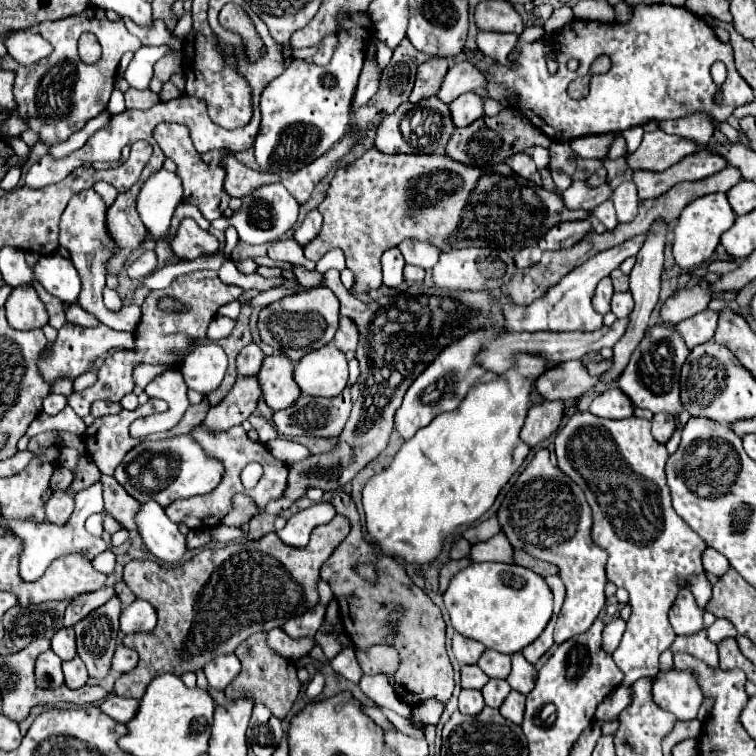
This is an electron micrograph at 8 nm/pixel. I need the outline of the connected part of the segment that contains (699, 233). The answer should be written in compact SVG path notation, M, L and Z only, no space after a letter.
M713 193L713 195L705 195L695 199L693 203L689 203L683 211L681 217L675 225L675 243L673 243L673 257L677 261L679 267L691 269L691 267L699 267L703 265L715 251L715 247L719 245L719 237L721 233L725 233L727 229L731 229L731 225L735 223L735 213L727 201L725 193Z

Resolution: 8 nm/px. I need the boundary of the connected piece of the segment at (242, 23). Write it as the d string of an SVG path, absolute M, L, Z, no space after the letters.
M233 3L225 5L221 9L221 13L219 13L219 21L221 21L221 25L225 29L231 29L231 31L239 33L245 39L247 55L251 59L255 59L261 53L261 39L259 39L259 35L255 31L251 19L247 17L247 13L239 5L233 5Z

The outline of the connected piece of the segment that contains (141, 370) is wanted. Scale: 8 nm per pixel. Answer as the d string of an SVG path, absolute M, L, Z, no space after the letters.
M139 365L135 371L133 371L133 379L135 379L135 385L145 389L147 383L151 383L157 375L161 375L163 371L167 369L175 369L177 365Z

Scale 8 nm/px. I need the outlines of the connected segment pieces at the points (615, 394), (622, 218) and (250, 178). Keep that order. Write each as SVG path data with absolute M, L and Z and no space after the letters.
M613 387L593 399L591 413L607 419L625 419L633 415L633 405L629 403L629 397L621 389Z
M623 181L615 189L613 203L615 203L615 209L617 209L619 223L629 223L629 221L635 219L637 207L639 207L639 197L637 197L637 187L633 185L633 181Z
M231 153L223 159L221 165L225 169L225 183L223 183L223 187L225 187L225 191L231 197L243 197L249 191L253 191L255 187L279 181L279 175L271 175L271 173L249 169L243 163L239 163Z

